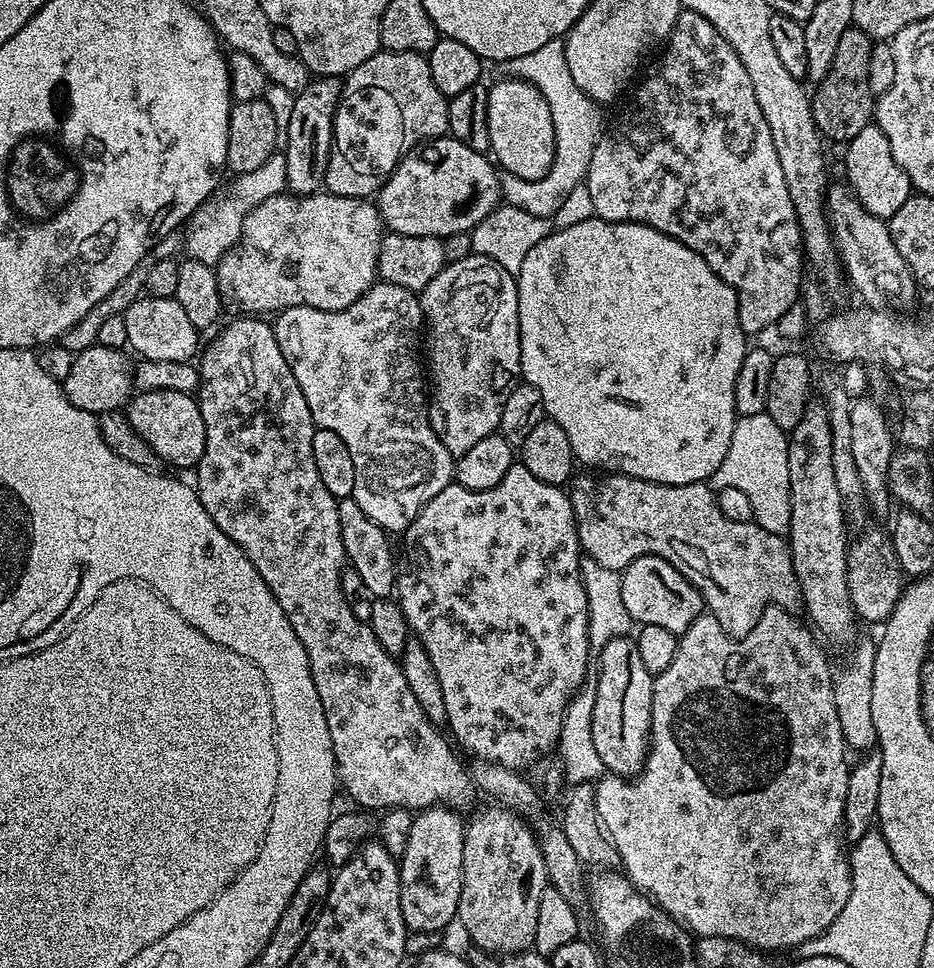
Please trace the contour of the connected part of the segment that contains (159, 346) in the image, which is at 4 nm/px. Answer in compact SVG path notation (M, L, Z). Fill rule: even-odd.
M144 294L123 312L123 317L126 322L127 347L133 348L140 360L191 361L201 347L201 333L191 324L189 316L182 311L182 306L178 306L178 302L173 297L158 298Z

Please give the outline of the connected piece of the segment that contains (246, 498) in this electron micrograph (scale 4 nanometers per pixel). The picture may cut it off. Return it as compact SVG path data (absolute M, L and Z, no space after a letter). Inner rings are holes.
M244 314L241 317L241 320L230 321L224 329L221 327L215 333L217 336L209 342L208 349L206 349L207 344L203 349L203 352L205 351L204 357L202 357L202 352L198 360L200 369L198 403L202 422L206 426L206 446L199 464L194 469L196 493L200 496L206 514L210 514L210 518L214 518L218 530L222 530L222 534L239 546L246 554L246 558L250 558L250 562L254 562L258 574L262 574L266 586L270 586L270 590L276 595L278 606L282 606L290 626L294 626L294 634L298 634L298 642L302 642L308 655L314 686L318 690L322 710L326 714L326 726L330 726L332 749L336 755L338 784L343 791L344 788L348 791L349 798L356 803L353 805L364 810L369 810L368 808L423 810L437 806L465 810L464 808L471 806L472 799L478 796L477 789L469 776L469 769L464 764L460 765L459 758L452 753L453 745L451 743L448 745L444 741L445 733L437 725L431 724L426 718L422 706L418 706L418 698L414 698L414 694L410 691L410 685L406 683L406 674L402 674L397 657L391 656L389 652L382 650L382 646L378 646L378 638L374 638L367 623L361 623L354 616L343 597L340 574L346 567L346 557L342 546L342 530L338 522L338 501L330 494L330 490L326 490L326 486L322 483L322 477L318 474L318 466L314 466L316 428L312 423L310 406L306 406L306 398L302 394L302 386L298 386L298 378L294 378L286 358L282 358L282 350L278 346L275 327L269 321L268 324L264 321L267 319L257 318L252 314Z

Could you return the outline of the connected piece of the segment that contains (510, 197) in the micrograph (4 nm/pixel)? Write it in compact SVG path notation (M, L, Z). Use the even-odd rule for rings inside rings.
M563 39L551 40L546 42L546 46L538 46L534 54L522 54L522 58L507 61L506 68L509 77L530 82L540 91L542 98L546 98L546 106L550 106L550 114L554 118L554 138L558 155L548 173L537 180L518 178L514 174L501 171L500 194L504 204L526 210L529 214L552 218L570 194L570 190L588 179L596 142L602 135L601 109L596 101L590 99L582 90L578 90L574 83L574 77L570 75L570 66L566 66Z

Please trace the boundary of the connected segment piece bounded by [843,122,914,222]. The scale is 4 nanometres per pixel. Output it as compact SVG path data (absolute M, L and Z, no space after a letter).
M874 122L868 123L864 129L846 144L844 152L844 172L846 183L858 202L870 214L874 214L879 220L889 221L891 216L901 209L909 196L914 192L910 178L894 162L894 154L890 154L890 142L886 142L886 134Z

